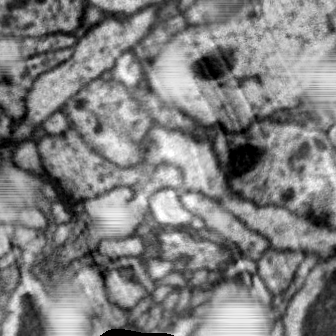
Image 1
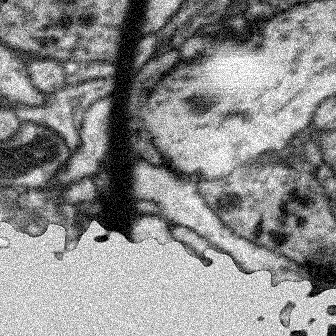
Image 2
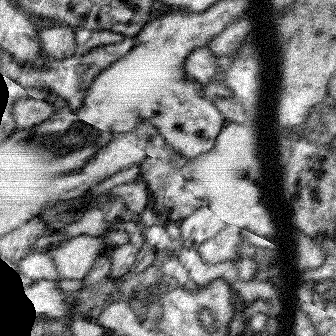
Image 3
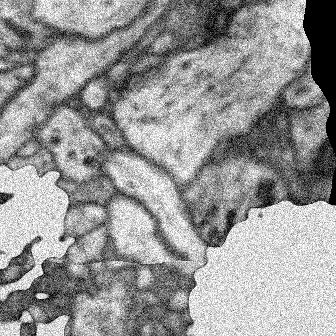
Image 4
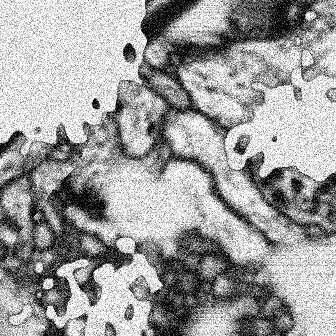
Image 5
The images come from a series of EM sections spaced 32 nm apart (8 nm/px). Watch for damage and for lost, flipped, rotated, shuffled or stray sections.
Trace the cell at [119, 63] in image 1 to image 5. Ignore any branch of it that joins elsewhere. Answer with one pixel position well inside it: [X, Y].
[155, 50]

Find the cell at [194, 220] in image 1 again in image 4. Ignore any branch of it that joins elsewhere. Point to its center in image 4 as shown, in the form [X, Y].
[135, 233]

